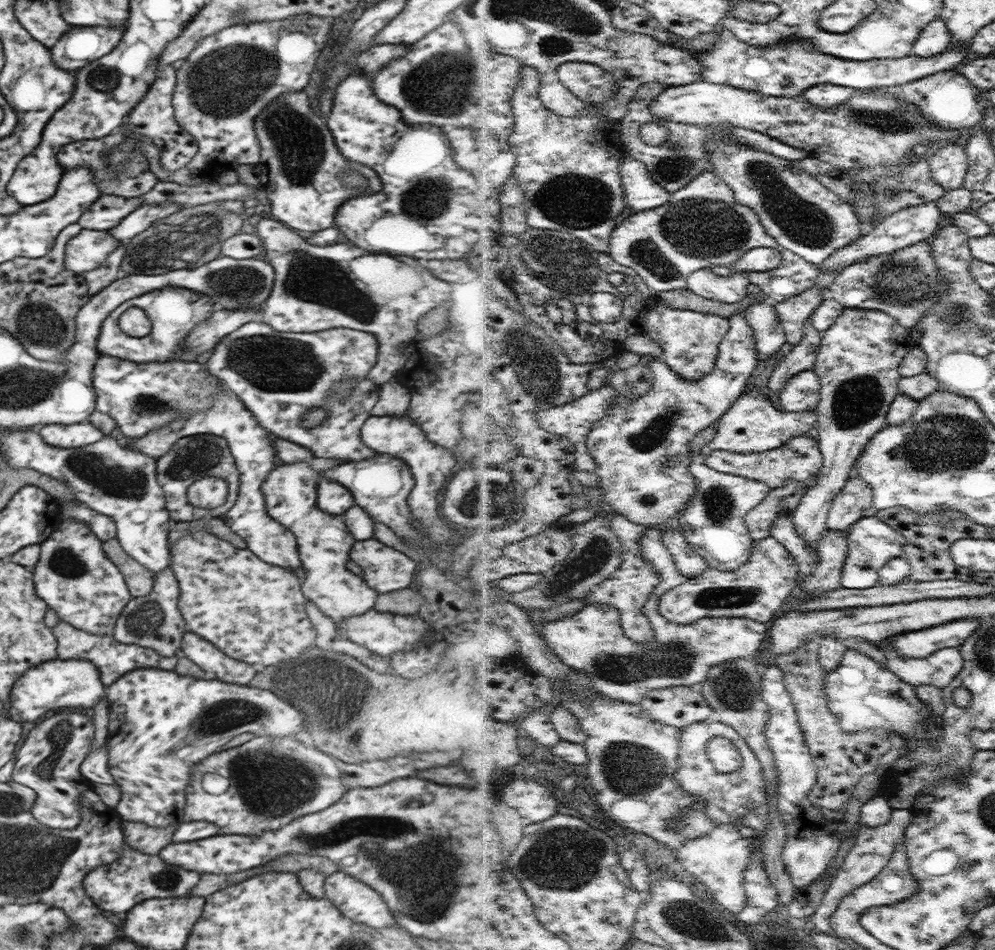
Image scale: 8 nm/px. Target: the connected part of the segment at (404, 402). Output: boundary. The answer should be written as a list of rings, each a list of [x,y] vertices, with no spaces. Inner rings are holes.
[[[392,378],[380,388],[379,399],[372,407],[372,416],[408,415],[410,392]]]

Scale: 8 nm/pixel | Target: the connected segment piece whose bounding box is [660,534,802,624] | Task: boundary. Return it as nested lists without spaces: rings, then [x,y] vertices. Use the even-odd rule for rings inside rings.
[[[774,535],[756,542],[752,558],[740,570],[724,572],[711,566],[702,576],[691,578],[662,596],[660,614],[669,622],[692,624],[708,617],[752,618],[772,624],[786,607],[786,600],[802,585],[800,563],[794,553]]]

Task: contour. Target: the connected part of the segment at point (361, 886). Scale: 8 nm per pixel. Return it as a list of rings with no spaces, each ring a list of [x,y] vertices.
[[[338,871],[325,878],[325,898],[328,898],[342,916],[361,922],[371,928],[398,925],[386,902],[365,882]]]

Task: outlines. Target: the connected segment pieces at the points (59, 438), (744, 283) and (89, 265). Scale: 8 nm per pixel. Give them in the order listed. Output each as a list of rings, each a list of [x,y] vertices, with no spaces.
[[[88,421],[70,425],[45,425],[39,435],[46,444],[60,448],[78,448],[94,444],[105,437],[105,434],[98,430],[98,427]]]
[[[710,267],[697,270],[690,277],[688,288],[708,299],[736,304],[736,302],[742,302],[748,298],[750,284],[752,284],[752,280],[750,280],[748,271],[721,275]]]
[[[81,229],[66,245],[66,268],[78,274],[98,268],[108,255],[122,247],[122,241],[112,237],[108,231]]]

